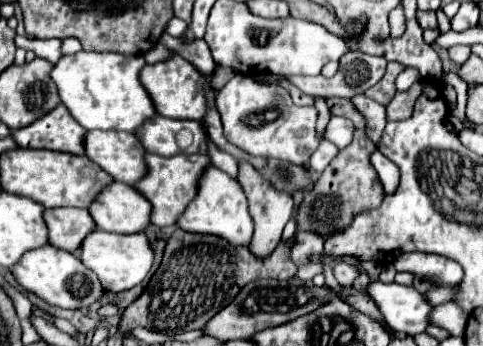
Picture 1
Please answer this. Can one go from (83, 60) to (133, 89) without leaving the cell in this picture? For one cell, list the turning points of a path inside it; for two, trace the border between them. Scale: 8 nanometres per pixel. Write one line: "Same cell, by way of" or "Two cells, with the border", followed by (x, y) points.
Same cell, by way of (109, 72)

